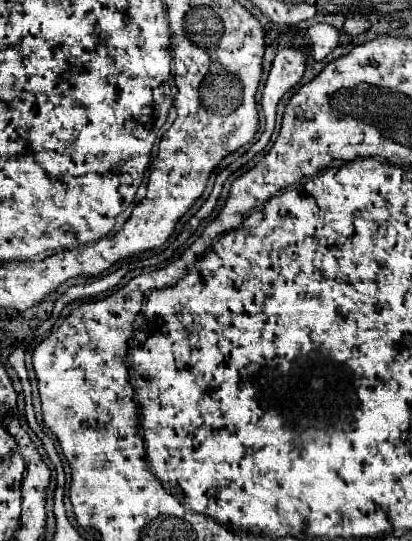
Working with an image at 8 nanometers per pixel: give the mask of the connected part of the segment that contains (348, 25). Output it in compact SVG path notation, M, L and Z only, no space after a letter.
M348 19L344 23L344 29L342 31L350 33L350 35L358 35L358 33L364 33L368 27L370 27L370 23L364 21L364 19Z

